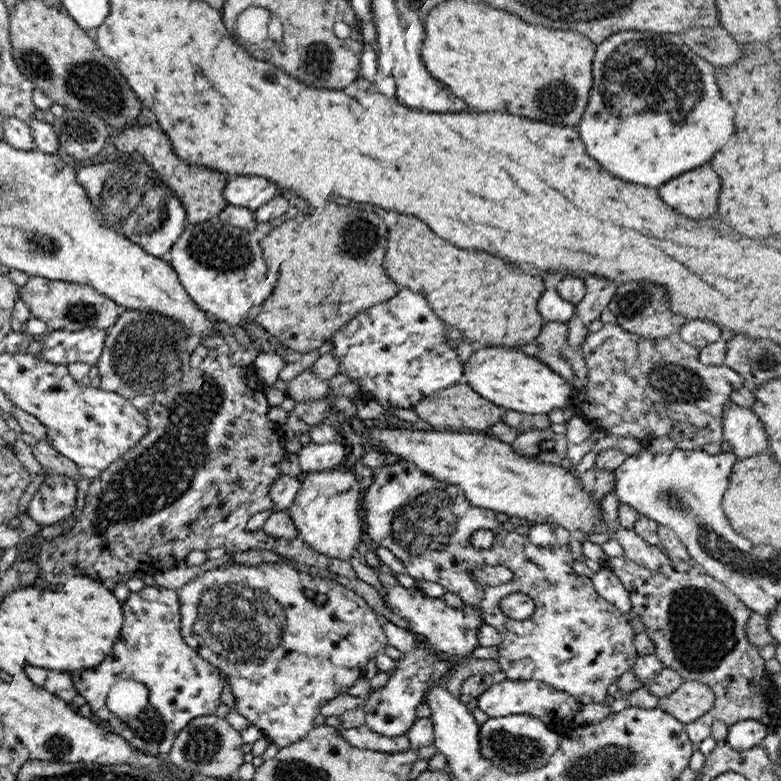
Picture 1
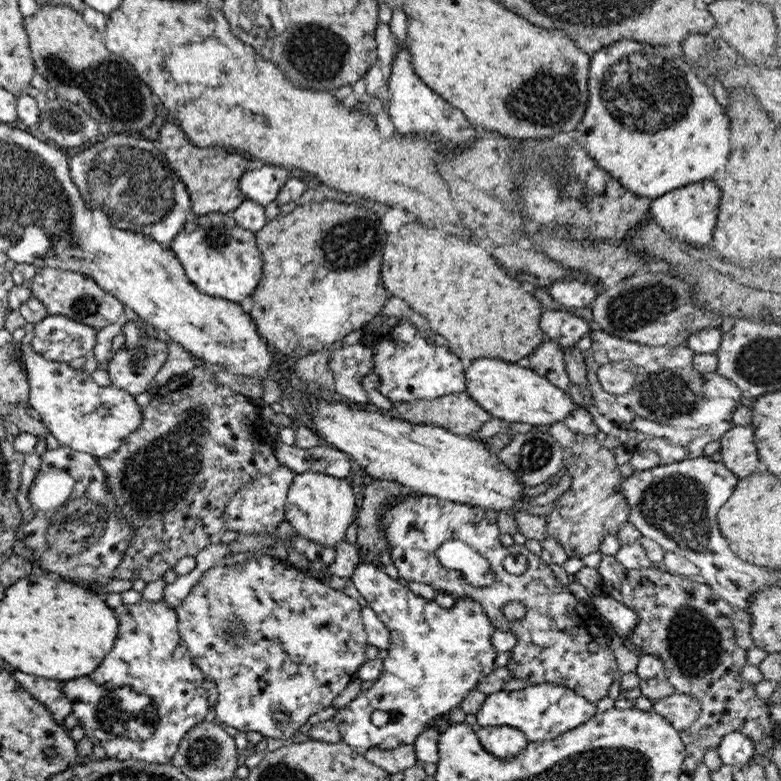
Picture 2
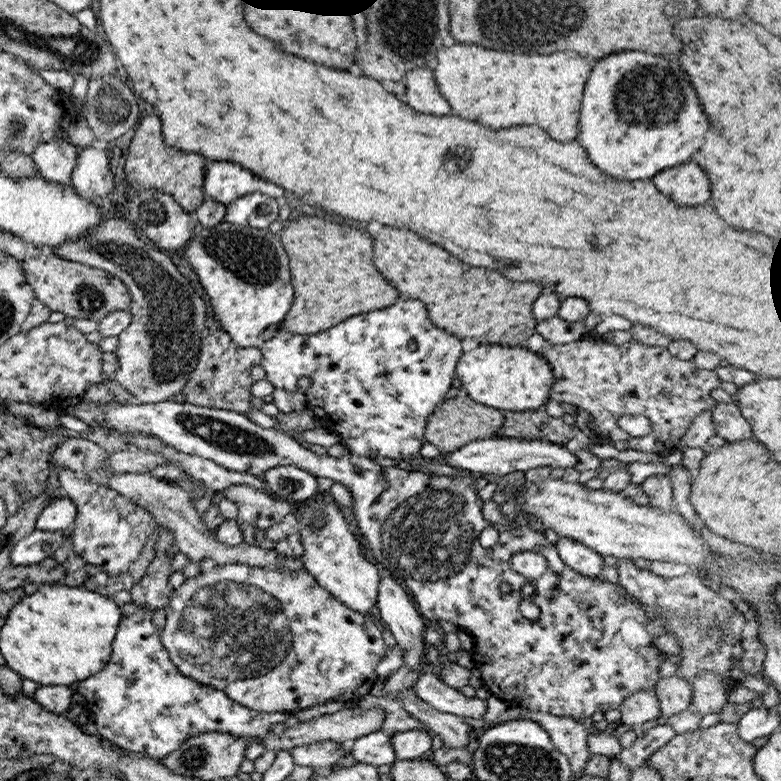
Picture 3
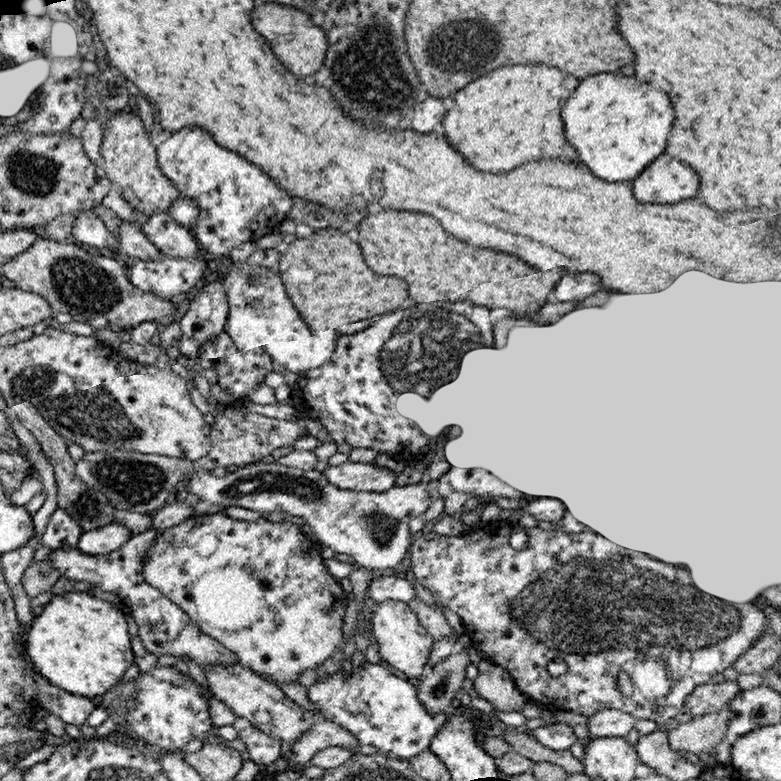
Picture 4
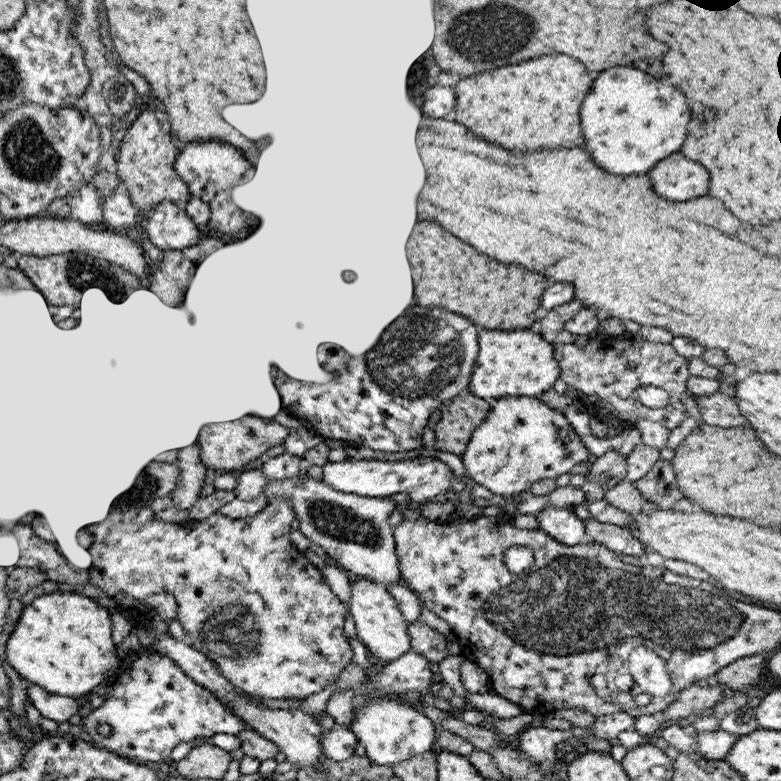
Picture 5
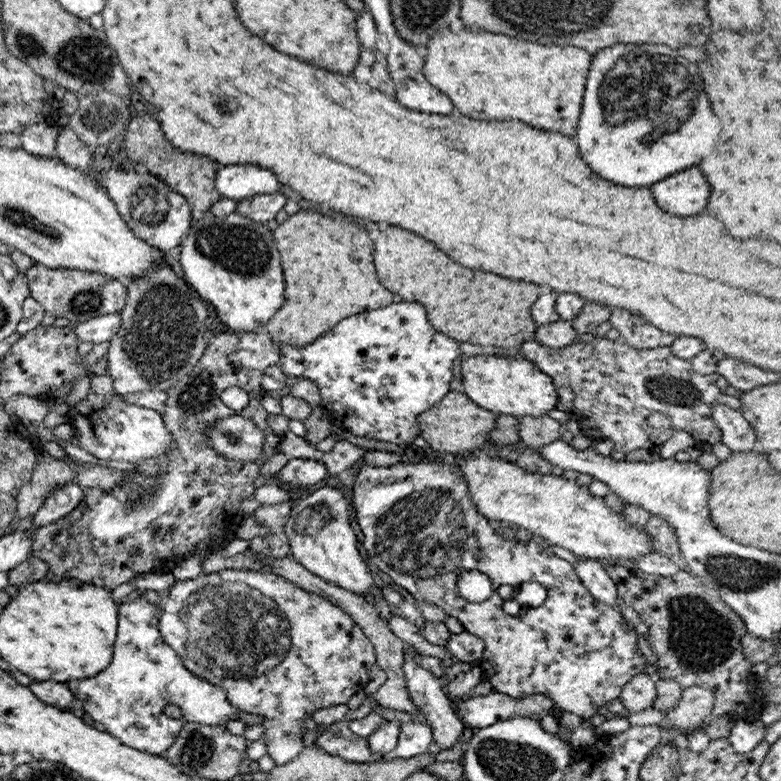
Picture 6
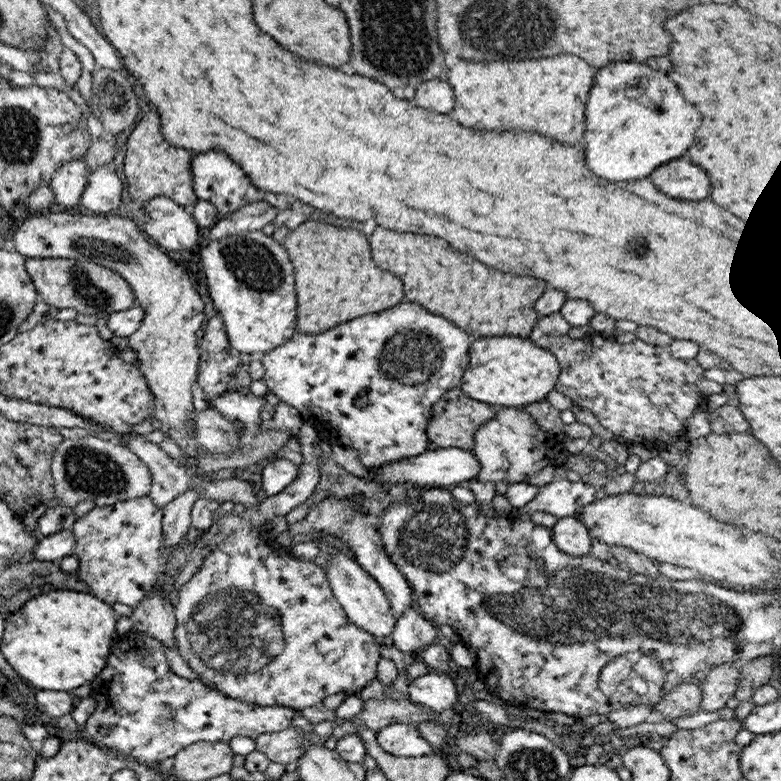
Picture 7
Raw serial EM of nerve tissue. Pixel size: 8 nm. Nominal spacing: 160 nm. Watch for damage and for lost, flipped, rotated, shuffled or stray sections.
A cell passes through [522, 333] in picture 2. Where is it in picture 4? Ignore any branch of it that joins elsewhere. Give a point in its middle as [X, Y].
[440, 271]

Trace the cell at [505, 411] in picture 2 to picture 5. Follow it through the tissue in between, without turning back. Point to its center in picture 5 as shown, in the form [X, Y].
[515, 363]

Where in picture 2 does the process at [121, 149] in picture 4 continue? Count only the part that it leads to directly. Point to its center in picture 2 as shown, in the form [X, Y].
[211, 176]

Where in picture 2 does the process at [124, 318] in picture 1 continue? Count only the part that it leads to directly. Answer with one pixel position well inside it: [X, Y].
[144, 352]

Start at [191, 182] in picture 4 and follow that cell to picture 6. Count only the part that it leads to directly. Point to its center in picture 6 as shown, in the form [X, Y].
[234, 182]

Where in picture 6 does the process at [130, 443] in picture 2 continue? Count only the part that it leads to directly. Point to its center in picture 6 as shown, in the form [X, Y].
[154, 518]

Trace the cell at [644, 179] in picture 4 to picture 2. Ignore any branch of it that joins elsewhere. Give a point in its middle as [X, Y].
[688, 214]

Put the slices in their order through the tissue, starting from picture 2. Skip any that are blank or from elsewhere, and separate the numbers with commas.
2, 1, 6, 3, 7, 5, 4

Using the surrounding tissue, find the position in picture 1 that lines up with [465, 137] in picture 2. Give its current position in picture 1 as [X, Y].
[470, 128]

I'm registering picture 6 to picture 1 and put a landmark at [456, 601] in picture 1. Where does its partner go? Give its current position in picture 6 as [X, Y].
[451, 610]

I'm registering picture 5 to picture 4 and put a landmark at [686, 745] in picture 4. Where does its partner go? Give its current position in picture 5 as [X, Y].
[674, 748]

